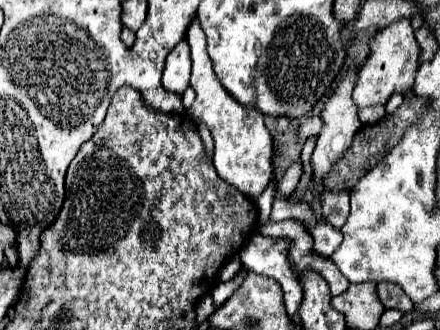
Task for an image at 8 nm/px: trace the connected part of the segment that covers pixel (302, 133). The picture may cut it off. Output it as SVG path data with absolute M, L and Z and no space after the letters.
M309 116L309 118L297 128L297 136L299 136L301 140L305 140L305 138L309 138L309 136L315 136L315 134L321 132L321 126L323 126L323 122L321 122L319 116Z

